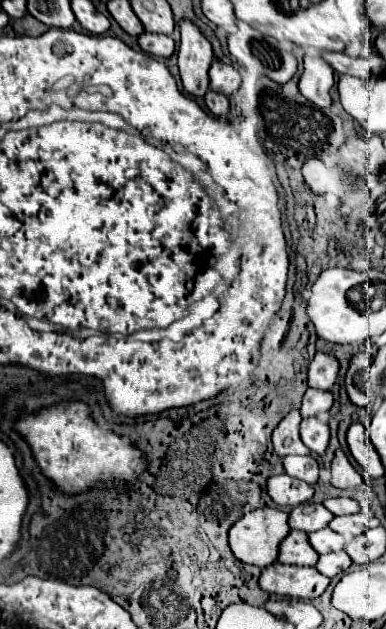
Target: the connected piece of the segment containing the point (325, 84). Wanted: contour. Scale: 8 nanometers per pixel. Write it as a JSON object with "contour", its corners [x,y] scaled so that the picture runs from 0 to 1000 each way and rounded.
{"contour":[[[788,89],[788,114],[777,121],[777,149],[824,172],[855,169],[855,140],[865,137],[865,111],[829,89]]]}

